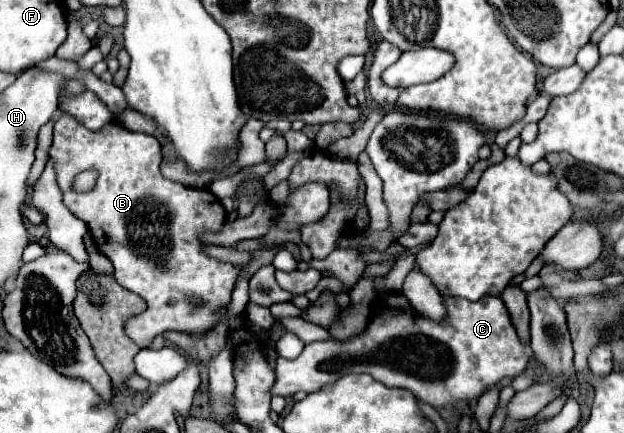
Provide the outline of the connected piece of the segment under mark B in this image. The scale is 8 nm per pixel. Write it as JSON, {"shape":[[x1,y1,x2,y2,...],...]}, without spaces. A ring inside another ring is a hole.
{"shape":[[62,114,54,122,54,140,48,150,48,158,54,164,56,182,64,192,64,206,80,220,88,224,90,234,94,236,102,254,114,264,114,278,126,290,138,294,146,302,146,310,130,316,124,324,124,332,140,348,148,348,152,340,166,332,178,330,188,334,206,334,216,324,216,312,220,306,230,302,238,268,212,260,200,252,202,242,198,234,208,230,220,230,226,212,220,200,210,190,190,188,178,182,172,182,160,174,160,144,154,136,132,132,120,122,108,122,100,130,88,130,74,116],[82,170,96,170,98,180,90,192,76,194,72,192,72,180]]}

